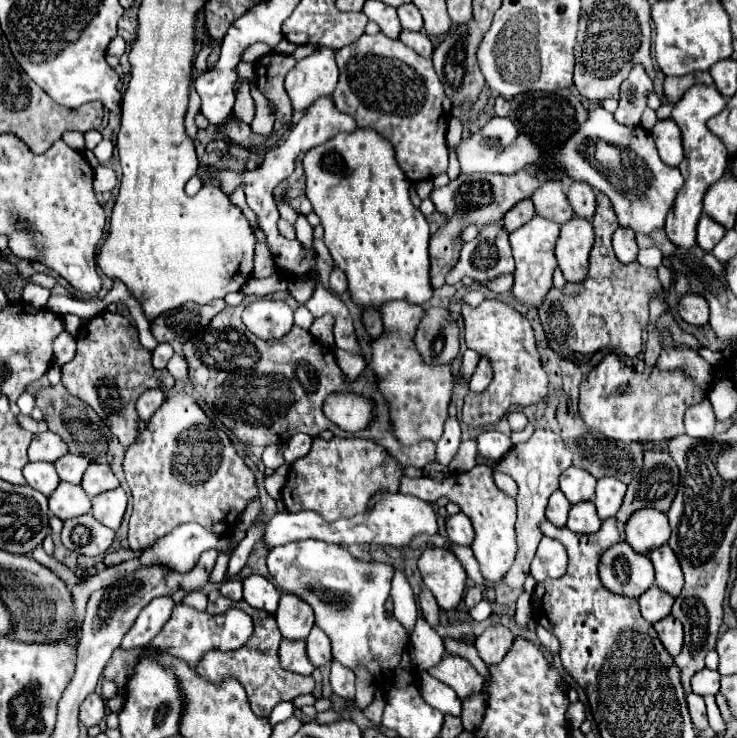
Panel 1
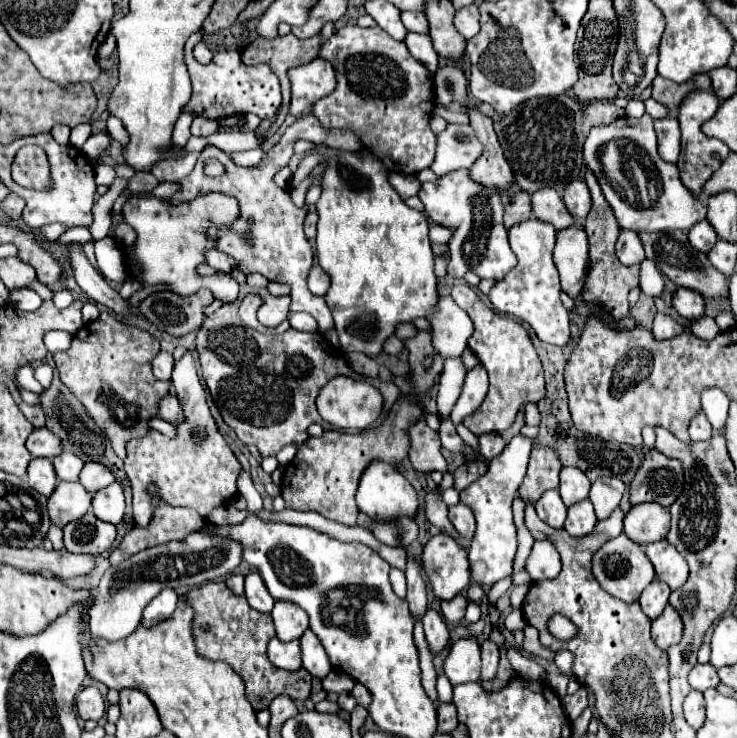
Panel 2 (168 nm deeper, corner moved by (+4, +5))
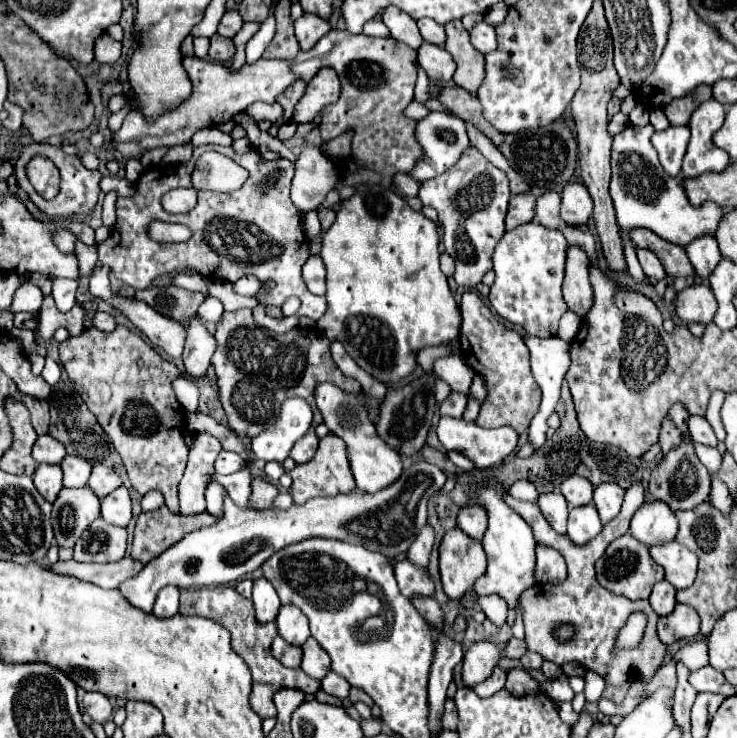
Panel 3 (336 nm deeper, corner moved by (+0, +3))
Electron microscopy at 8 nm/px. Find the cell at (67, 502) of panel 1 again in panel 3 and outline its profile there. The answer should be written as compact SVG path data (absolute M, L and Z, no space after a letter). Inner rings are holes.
M61 489L53 503L51 523L59 547L73 547L91 521L99 519L99 497L89 489Z

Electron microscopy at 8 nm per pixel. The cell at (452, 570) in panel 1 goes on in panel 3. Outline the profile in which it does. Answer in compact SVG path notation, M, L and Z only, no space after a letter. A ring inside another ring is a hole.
M457 527L447 531L439 547L439 567L445 593L451 599L461 599L487 569L481 541L471 539Z

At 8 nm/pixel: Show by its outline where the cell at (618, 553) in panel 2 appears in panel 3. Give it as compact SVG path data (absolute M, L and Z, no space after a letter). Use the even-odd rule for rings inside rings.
M631 533L615 539L603 557L595 565L599 583L615 595L623 595L627 599L647 599L651 595L651 587L663 579L663 569L651 559L649 547L639 543Z

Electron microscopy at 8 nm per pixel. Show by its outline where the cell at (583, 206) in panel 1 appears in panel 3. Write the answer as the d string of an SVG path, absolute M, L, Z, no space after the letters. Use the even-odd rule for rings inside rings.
M569 183L561 193L561 217L569 225L585 225L593 215L593 199L583 183Z

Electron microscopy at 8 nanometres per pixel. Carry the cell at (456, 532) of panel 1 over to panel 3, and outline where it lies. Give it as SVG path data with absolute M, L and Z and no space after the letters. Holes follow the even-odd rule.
M481 505L463 507L457 515L457 527L463 529L469 537L481 539L487 531L487 511Z

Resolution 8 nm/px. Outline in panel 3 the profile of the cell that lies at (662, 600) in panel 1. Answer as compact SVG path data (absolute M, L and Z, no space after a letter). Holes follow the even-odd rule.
M665 579L653 585L649 603L657 615L669 615L675 609L675 593L677 593L677 589L673 585L669 585Z

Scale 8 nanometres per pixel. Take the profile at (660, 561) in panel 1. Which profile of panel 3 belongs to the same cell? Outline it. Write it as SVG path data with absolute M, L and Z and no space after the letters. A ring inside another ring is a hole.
M677 541L649 547L651 557L665 569L665 579L675 589L687 589L695 581L697 555Z

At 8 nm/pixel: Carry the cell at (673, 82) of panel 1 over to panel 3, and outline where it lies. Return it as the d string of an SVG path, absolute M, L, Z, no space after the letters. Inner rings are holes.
M691 95L683 97L683 99L675 99L667 109L665 115L669 119L671 125L689 125L689 117L691 113L697 109L697 103Z

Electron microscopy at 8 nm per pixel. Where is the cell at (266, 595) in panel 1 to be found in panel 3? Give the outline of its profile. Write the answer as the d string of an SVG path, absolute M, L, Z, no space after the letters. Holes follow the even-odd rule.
M261 577L255 581L253 585L253 603L255 603L255 613L257 613L257 619L261 623L267 623L267 621L275 621L277 613L279 613L279 597L273 589L273 585Z

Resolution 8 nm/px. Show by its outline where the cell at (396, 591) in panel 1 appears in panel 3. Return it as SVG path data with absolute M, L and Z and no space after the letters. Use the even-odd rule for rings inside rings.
M399 561L395 565L395 577L397 577L399 589L405 597L413 597L413 595L431 597L435 591L427 569L415 567L415 565L411 565L411 561Z

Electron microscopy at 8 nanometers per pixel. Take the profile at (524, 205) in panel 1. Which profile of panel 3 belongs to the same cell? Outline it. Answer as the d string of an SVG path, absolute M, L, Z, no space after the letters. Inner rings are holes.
M521 193L513 195L509 199L509 211L507 211L507 231L515 229L517 225L529 223L535 219L535 195L533 193Z

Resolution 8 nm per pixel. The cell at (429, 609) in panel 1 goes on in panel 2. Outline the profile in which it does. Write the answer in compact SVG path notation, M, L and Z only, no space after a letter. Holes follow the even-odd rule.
M427 609L425 617L423 617L423 627L425 627L425 637L429 641L431 653L433 655L441 653L447 639L449 639L449 631L447 631L447 625L445 625L443 617L435 609Z

